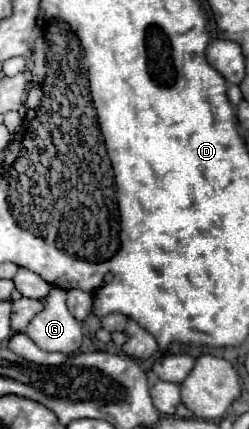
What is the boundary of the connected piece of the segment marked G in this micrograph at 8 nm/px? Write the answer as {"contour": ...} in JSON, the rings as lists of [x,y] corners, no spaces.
{"contour":[[[52,287],[44,309],[30,321],[26,335],[44,351],[76,355],[82,345],[82,327],[66,307],[66,291]]]}

